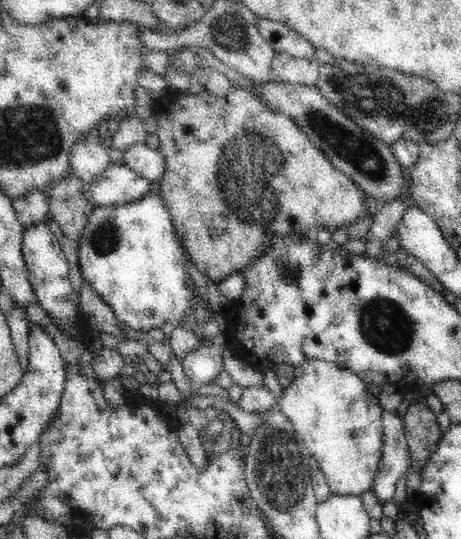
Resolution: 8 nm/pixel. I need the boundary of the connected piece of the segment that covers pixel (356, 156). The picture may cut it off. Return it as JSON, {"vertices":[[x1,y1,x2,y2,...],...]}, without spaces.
{"vertices":[[270,81,259,82,252,87,253,93,261,97,269,109,286,114,303,129,312,143,326,153,327,158,342,174,351,178,375,199,390,202,390,199,402,199,402,189,406,185,404,169,392,155,390,146,379,140,373,133,356,124,352,118,330,103,317,86,302,84,282,84]]}

